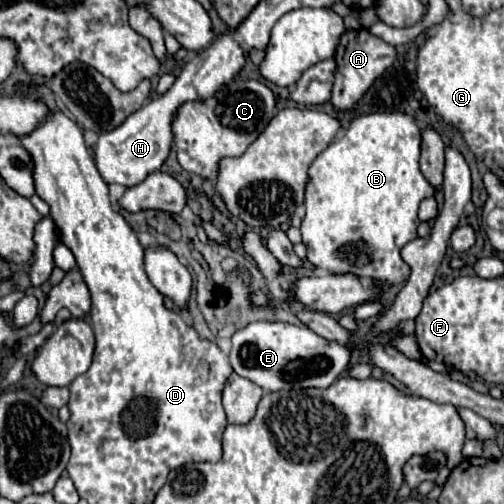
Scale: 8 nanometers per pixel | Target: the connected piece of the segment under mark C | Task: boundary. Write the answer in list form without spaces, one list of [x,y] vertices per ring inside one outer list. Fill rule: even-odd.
[[[240,80],[224,84],[206,100],[184,102],[174,120],[172,134],[178,152],[178,162],[184,170],[208,180],[216,180],[216,166],[224,156],[240,156],[258,138],[274,116],[274,94],[260,80]]]

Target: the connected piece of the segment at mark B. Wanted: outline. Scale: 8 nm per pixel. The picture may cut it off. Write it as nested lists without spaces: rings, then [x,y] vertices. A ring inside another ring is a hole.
[[[404,112],[366,114],[350,122],[344,136],[332,142],[308,170],[306,182],[306,216],[302,218],[302,244],[308,250],[308,260],[316,268],[330,270],[332,274],[356,274],[380,284],[402,284],[408,280],[408,264],[402,260],[400,250],[416,238],[418,204],[434,196],[432,184],[418,168],[420,158],[420,128],[416,120]]]

